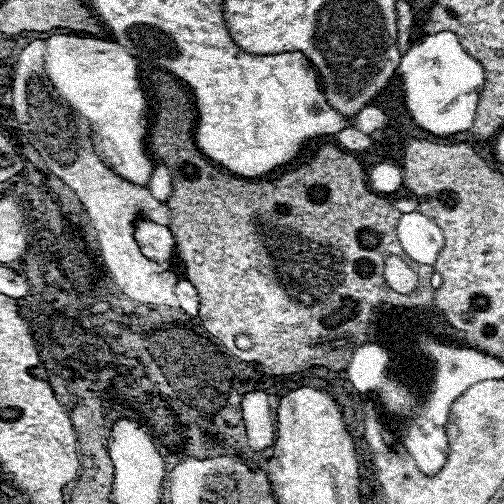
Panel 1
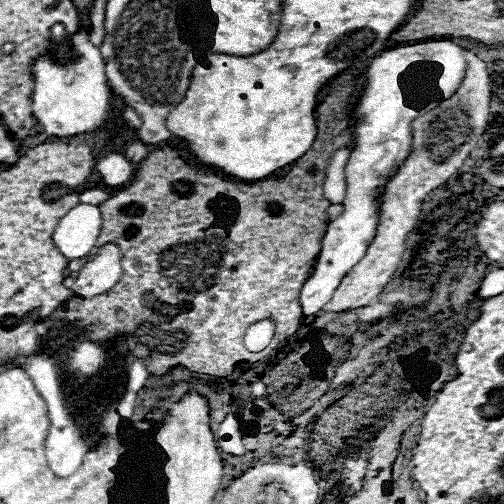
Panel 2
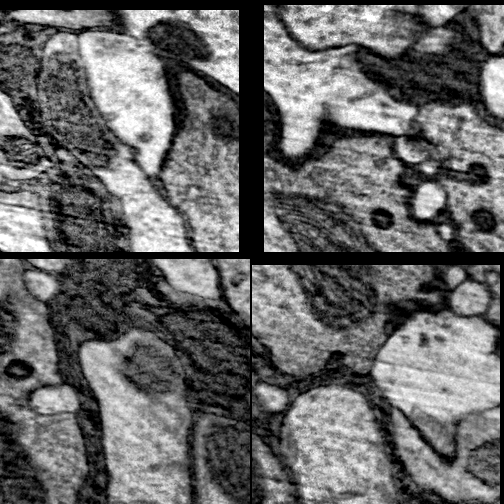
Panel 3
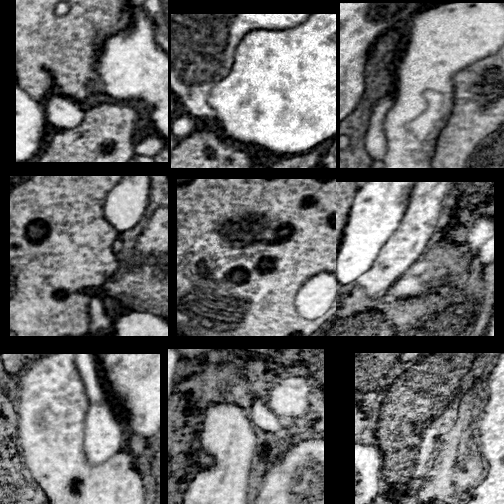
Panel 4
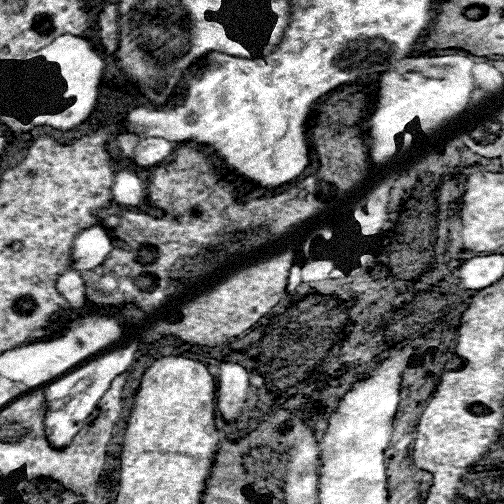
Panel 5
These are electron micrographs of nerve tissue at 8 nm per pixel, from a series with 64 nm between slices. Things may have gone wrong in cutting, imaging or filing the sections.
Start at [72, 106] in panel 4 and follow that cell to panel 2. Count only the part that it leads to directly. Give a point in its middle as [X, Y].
[2, 149]

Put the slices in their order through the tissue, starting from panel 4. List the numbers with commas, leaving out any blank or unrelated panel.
4, 2, 1, 5, 3

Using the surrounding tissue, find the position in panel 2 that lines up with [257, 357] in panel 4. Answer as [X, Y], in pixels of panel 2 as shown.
[223, 388]

